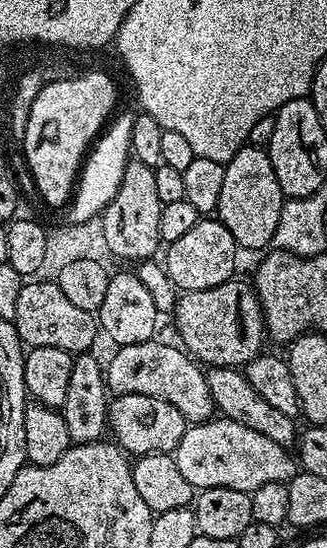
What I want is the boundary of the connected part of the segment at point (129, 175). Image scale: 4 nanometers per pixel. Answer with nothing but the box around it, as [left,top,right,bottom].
[103,160,163,263]

